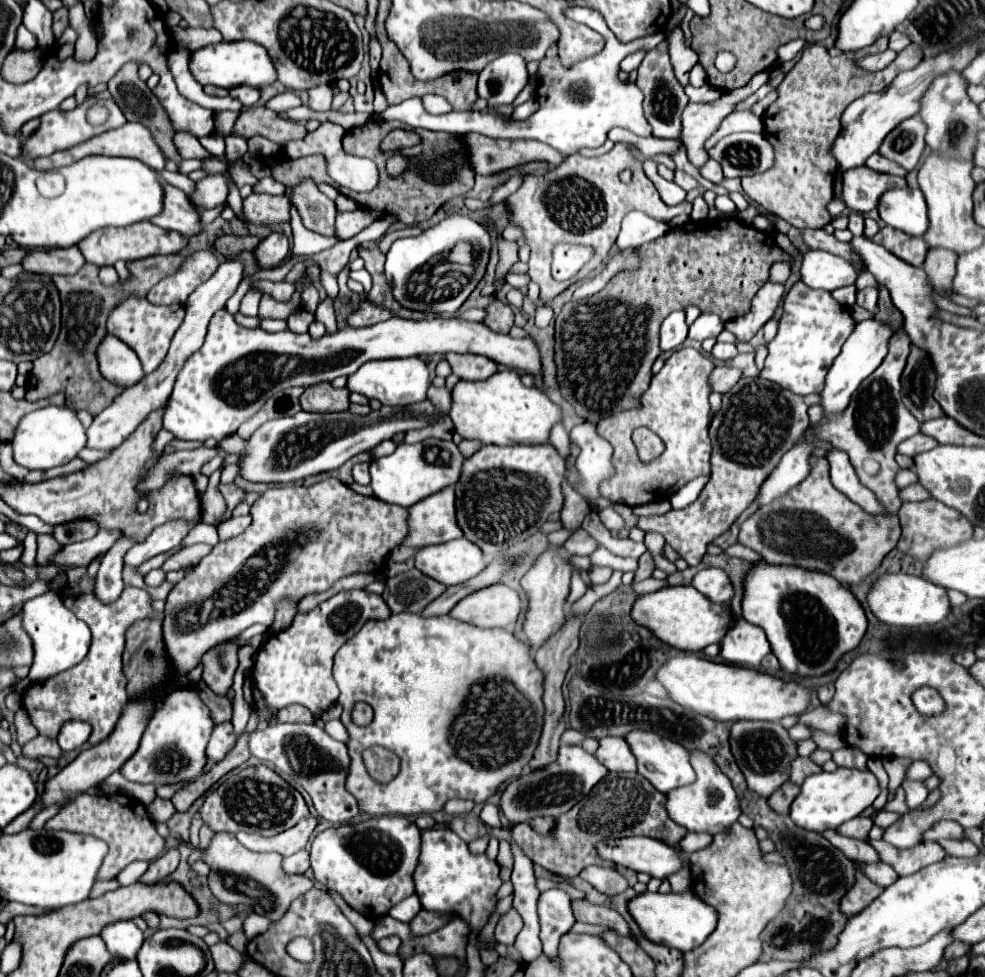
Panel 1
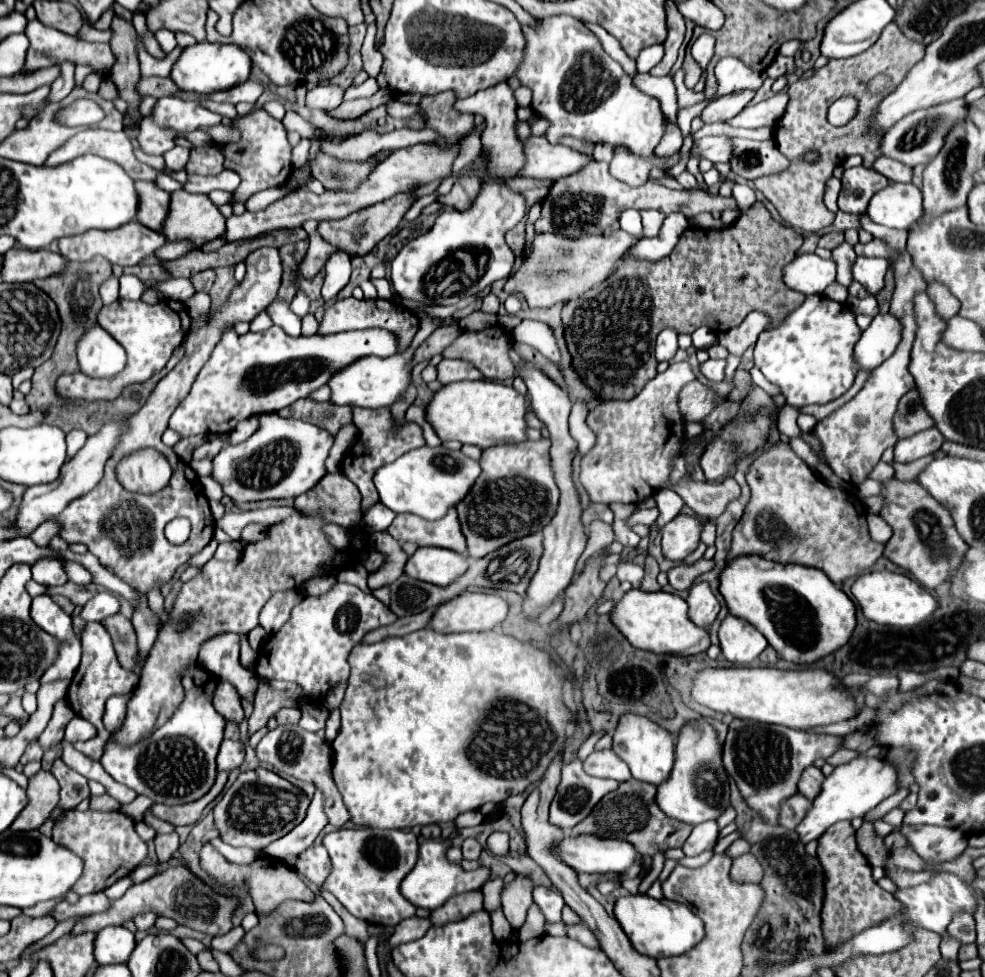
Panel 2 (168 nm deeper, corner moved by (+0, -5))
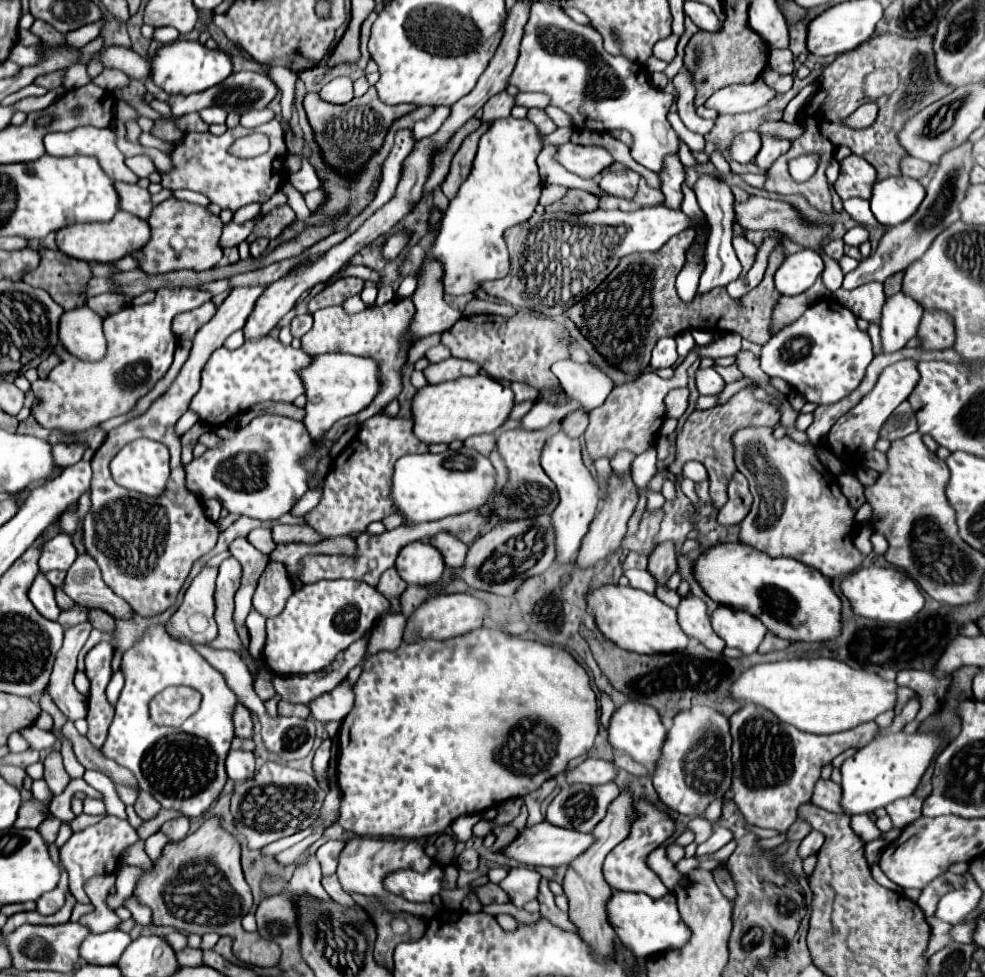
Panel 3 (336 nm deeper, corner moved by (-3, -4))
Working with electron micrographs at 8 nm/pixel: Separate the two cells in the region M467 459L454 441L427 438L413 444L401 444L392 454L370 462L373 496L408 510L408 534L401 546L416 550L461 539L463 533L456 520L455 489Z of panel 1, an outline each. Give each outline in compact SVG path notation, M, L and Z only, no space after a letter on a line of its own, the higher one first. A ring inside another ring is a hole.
M427 438L413 444L401 444L392 454L370 462L369 486L373 489L373 496L380 501L408 510L421 499L443 491L443 488L454 488L461 479L466 460L453 440Z
M455 489L443 491L421 499L408 509L408 534L401 546L416 550L439 543L461 539L463 533L456 520Z

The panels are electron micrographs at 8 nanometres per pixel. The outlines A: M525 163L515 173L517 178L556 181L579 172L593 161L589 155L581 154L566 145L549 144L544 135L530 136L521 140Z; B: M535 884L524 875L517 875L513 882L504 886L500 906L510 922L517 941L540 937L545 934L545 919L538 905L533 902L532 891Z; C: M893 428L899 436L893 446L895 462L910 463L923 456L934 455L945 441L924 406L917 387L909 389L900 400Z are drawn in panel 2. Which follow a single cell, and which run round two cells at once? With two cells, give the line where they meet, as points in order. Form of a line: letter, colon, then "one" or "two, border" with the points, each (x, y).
A: one
B: two, border (533, 902), (527, 908), (525, 920), (517, 933)
C: two, border (934, 427), (923, 429), (913, 435), (899, 439)

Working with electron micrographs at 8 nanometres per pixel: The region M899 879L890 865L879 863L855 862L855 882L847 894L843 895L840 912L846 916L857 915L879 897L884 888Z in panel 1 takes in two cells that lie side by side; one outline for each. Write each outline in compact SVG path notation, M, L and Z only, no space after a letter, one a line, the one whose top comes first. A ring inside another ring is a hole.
M855 862L855 882L847 894L843 895L839 905L840 912L843 912L846 916L857 915L860 910L868 907L869 903L874 902L884 892L884 888L873 883L864 874L863 864Z
M866 862L863 864L863 871L873 883L876 883L881 888L886 888L899 879L896 871L890 865L884 864L884 862L875 864Z

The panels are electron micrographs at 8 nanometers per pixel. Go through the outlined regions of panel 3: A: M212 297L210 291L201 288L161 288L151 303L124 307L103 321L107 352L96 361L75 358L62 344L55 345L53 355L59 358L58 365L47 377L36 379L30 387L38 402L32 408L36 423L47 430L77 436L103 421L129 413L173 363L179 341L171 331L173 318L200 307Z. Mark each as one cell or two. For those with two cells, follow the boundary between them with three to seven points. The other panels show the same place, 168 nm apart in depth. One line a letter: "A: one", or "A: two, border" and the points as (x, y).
A: one

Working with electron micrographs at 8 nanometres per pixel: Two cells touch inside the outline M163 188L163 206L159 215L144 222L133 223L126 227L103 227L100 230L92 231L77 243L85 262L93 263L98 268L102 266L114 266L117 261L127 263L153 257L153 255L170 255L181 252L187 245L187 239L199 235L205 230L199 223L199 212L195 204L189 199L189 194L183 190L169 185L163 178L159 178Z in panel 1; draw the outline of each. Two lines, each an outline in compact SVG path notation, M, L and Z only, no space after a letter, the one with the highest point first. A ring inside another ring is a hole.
M159 178L163 188L163 206L159 215L149 219L161 229L176 231L183 237L193 237L199 235L205 230L199 223L199 212L195 209L195 204L189 199L189 194L183 190L169 185L163 178Z
M150 220L133 223L132 226L126 227L103 227L100 230L92 231L77 243L85 262L93 263L98 268L102 266L114 266L117 261L127 263L153 257L153 255L170 255L181 252L181 249L187 245L187 237L183 237L176 231L168 231L157 227Z

